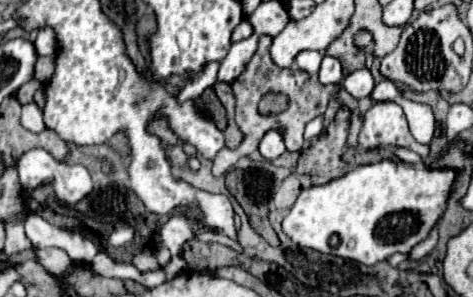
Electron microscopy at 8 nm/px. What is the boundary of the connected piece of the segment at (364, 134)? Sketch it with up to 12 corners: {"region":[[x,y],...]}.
{"region":[[379,102],[365,112],[359,146],[405,146],[421,158],[429,148],[409,132],[397,102]]}

